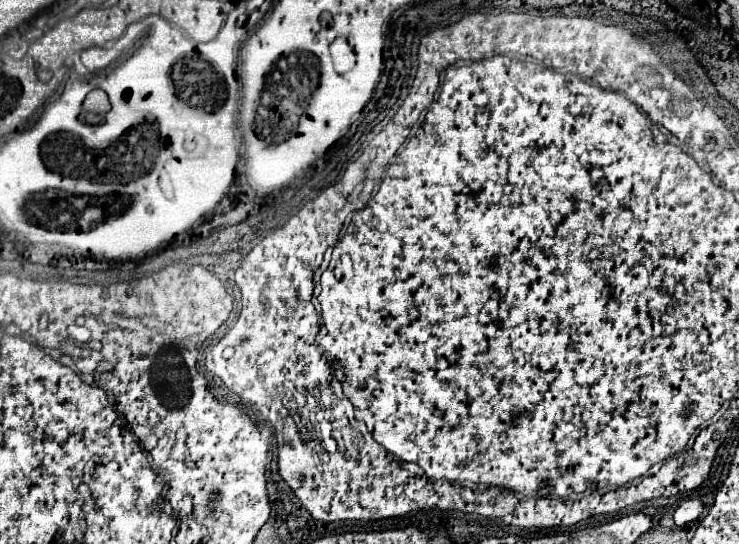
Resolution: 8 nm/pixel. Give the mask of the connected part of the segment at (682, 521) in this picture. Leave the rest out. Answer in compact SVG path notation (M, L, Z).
M687 499L675 509L675 525L683 527L693 523L703 513L703 503L699 499Z

